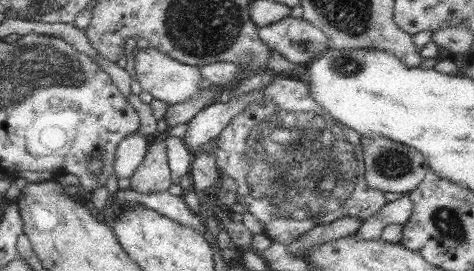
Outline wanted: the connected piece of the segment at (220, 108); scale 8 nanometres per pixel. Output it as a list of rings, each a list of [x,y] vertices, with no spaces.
[[[252,90],[248,94],[230,99],[226,103],[216,100],[213,104],[207,105],[187,123],[183,135],[186,147],[189,151],[197,152],[200,145],[214,140],[241,109],[262,97],[264,97],[263,90]]]

